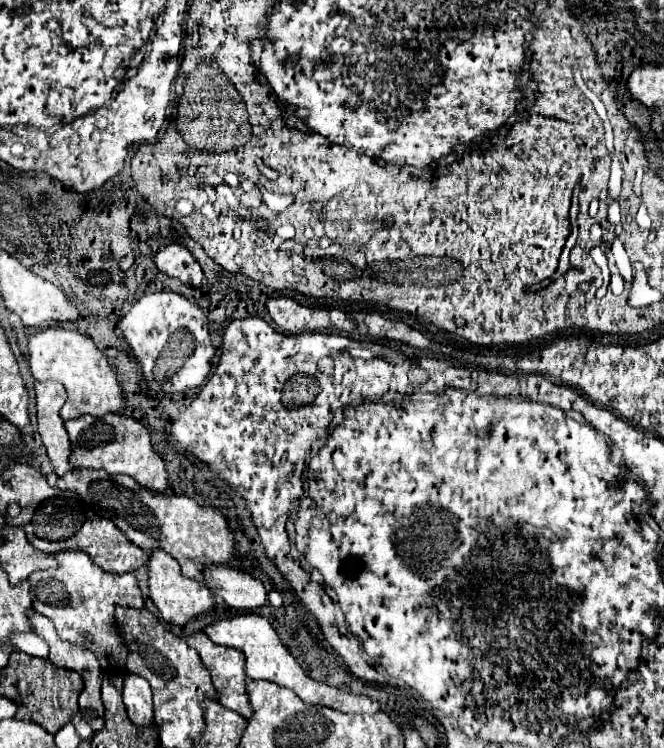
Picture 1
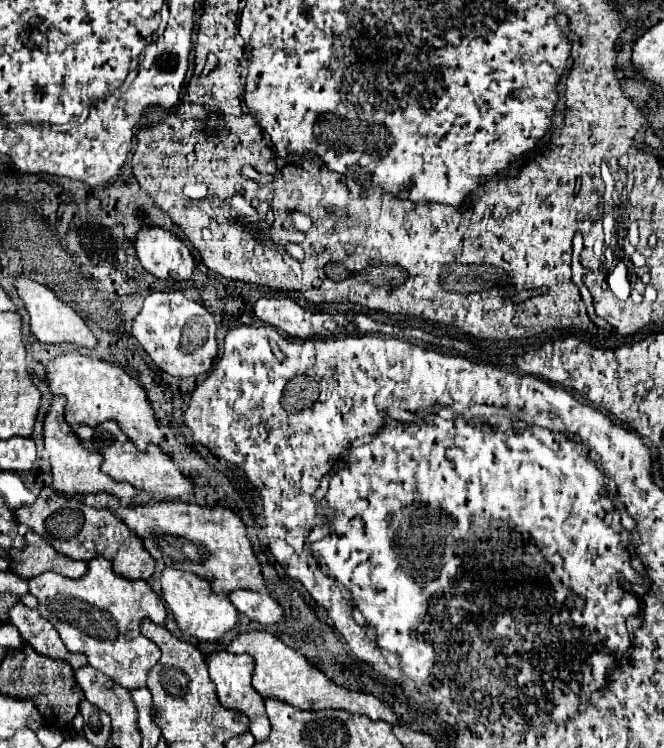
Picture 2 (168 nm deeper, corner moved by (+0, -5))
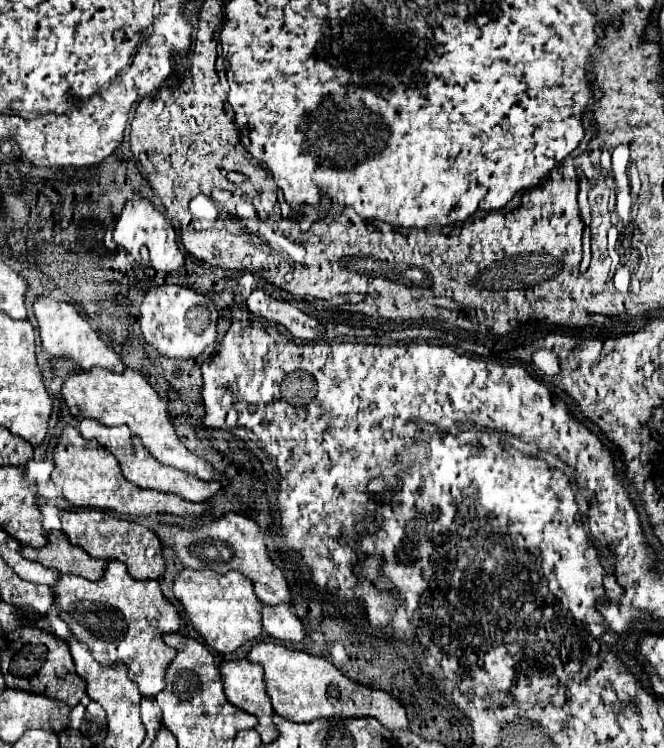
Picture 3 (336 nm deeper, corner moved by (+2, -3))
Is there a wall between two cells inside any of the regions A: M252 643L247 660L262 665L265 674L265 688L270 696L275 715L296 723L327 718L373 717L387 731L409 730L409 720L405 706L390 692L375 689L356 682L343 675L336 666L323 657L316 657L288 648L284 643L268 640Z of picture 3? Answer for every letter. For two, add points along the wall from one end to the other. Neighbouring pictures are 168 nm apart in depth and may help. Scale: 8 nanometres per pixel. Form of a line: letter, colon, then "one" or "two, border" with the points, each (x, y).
A: one

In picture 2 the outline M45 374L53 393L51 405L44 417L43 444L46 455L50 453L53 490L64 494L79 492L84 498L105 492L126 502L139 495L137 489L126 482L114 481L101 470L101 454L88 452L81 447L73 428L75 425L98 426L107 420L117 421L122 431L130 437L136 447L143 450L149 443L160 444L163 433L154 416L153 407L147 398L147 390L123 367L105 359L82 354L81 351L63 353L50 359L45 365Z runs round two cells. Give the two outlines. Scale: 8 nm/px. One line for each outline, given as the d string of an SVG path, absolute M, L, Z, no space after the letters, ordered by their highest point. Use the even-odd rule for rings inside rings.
M73 350L50 359L45 365L45 374L50 392L66 397L65 420L70 428L83 424L98 426L107 420L117 421L140 450L149 443L160 444L163 439L159 422L147 398L147 390L123 367Z
M53 395L51 405L44 417L43 422L43 444L46 455L50 453L51 479L53 490L64 494L75 494L79 492L84 498L92 497L93 494L105 492L112 494L126 502L132 502L133 498L139 495L137 489L126 482L114 481L108 474L101 470L101 454L88 452L81 447L73 428L65 420L66 397L63 395Z

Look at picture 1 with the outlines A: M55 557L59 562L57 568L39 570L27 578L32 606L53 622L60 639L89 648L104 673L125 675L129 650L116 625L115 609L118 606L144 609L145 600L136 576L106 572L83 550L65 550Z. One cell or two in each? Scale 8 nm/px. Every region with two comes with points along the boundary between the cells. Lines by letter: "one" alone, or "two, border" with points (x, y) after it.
A: one

